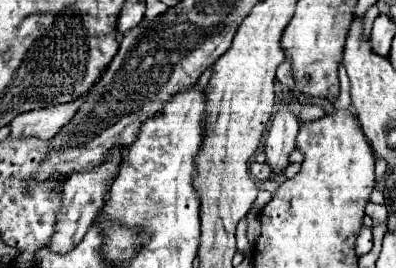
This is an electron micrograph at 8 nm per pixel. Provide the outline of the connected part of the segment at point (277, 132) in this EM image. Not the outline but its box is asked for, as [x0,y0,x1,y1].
[266,102,298,178]

